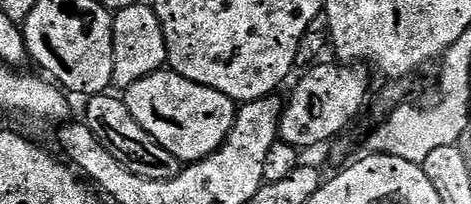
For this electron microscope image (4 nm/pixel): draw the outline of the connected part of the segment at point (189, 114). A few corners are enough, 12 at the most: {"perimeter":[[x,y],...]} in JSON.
{"perimeter":[[170,69],[126,88],[137,125],[184,165],[226,143],[235,100]]}

